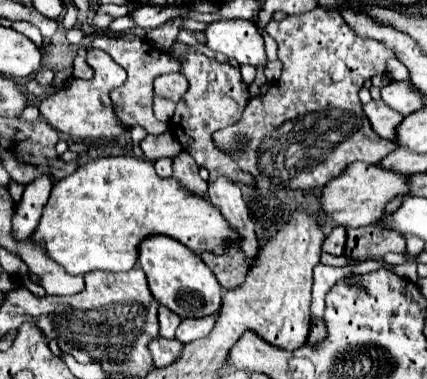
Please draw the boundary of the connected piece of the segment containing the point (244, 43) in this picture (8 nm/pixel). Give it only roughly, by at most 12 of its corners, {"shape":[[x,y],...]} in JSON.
{"shape":[[219,20],[207,46],[239,64],[267,66],[263,38],[251,20]]}

